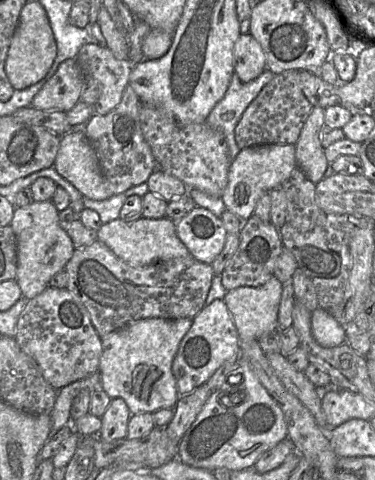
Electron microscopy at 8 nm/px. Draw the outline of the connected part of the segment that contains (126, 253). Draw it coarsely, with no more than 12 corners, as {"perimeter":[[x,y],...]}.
{"perimeter":[[164,217],[101,225],[97,240],[133,267],[192,256]]}

